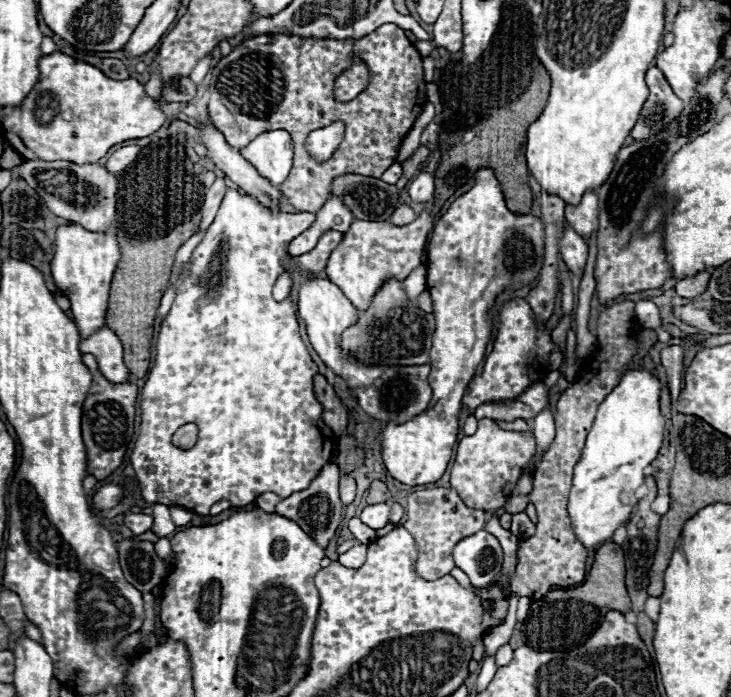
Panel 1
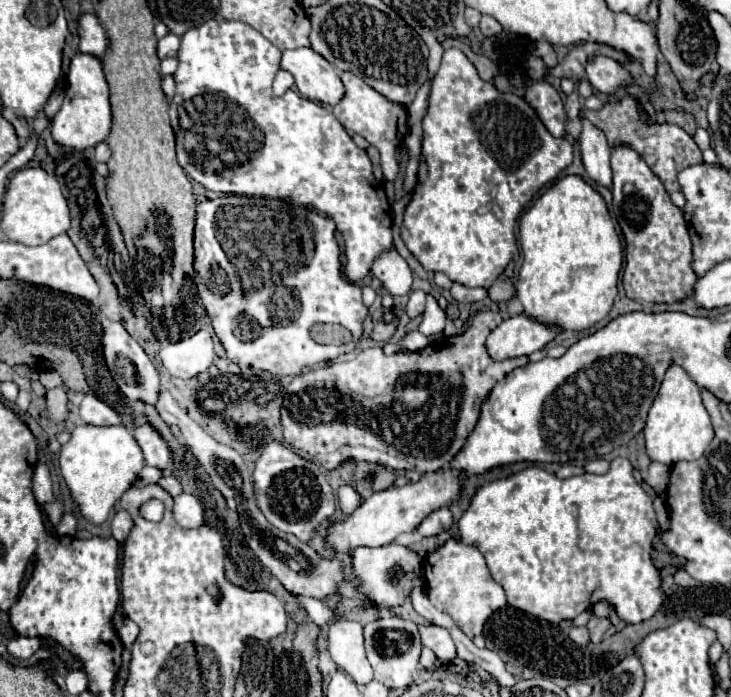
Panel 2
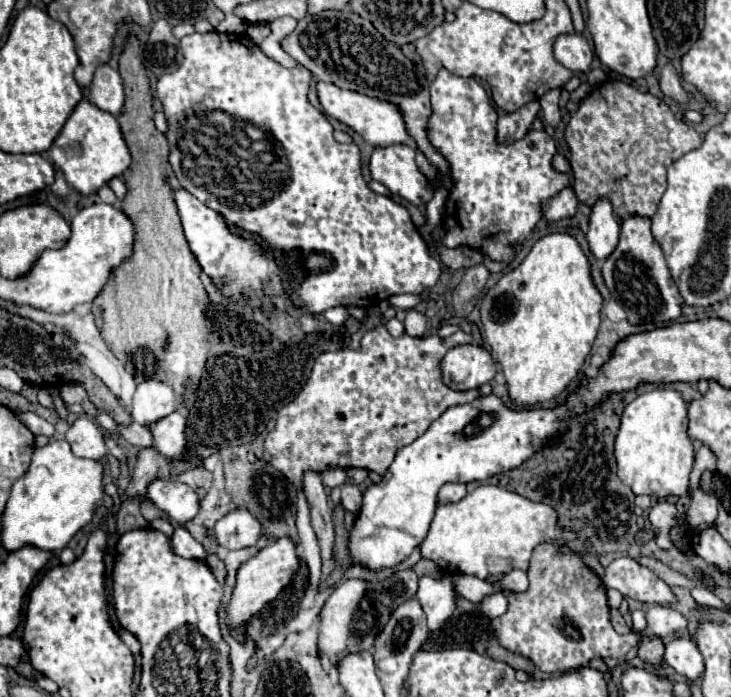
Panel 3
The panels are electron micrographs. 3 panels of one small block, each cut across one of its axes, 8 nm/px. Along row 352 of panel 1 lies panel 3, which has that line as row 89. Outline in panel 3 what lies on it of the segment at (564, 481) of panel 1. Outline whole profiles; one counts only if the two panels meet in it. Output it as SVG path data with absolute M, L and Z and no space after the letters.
M608 80L608 82L600 84L600 86L596 86L596 88L580 102L578 110L572 114L572 118L570 118L570 122L568 122L566 130L564 130L564 138L566 138L566 144L568 144L568 148L570 148L570 164L572 164L572 170L574 170L574 190L576 190L576 194L578 194L578 200L580 200L582 204L586 204L586 206L594 206L598 200L608 198L610 204L614 206L614 214L620 216L620 218L622 218L622 216L646 216L646 218L654 216L656 210L658 210L660 198L662 198L662 194L664 194L664 190L666 190L666 168L668 168L674 160L682 158L684 154L688 154L690 150L696 150L696 148L702 144L702 138L698 136L698 132L696 132L690 124L686 124L684 120L676 120L674 114L670 112L670 108L668 108L660 98L652 96L650 92L640 92L640 90L628 86L628 84L622 82L622 80Z

